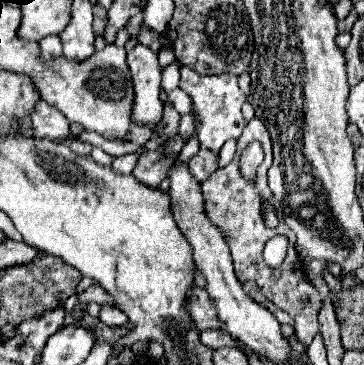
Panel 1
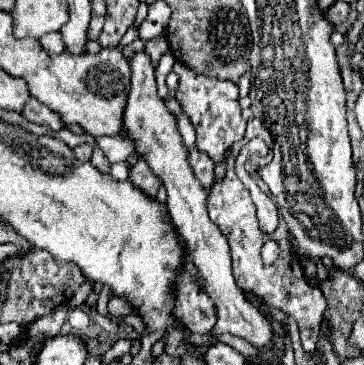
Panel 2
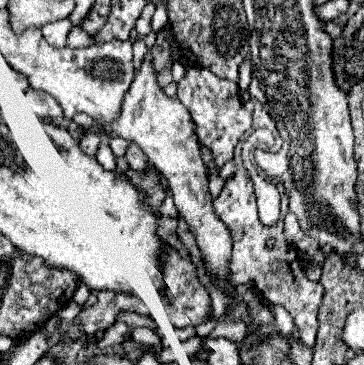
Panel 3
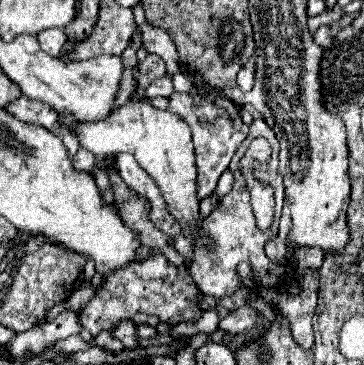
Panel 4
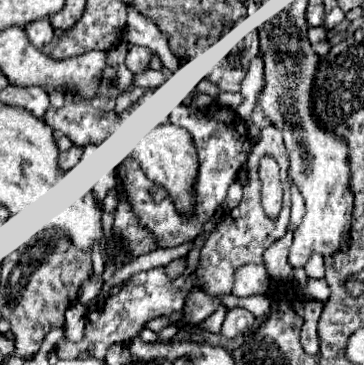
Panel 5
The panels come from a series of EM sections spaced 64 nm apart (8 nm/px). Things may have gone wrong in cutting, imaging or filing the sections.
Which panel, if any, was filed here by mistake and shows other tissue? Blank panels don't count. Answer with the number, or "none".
none

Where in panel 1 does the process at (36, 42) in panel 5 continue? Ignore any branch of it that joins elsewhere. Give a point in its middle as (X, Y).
(51, 47)

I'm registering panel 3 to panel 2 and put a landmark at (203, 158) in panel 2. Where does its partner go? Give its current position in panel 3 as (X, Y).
(209, 148)

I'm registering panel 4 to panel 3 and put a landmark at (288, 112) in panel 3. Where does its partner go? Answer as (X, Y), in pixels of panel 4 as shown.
(285, 121)

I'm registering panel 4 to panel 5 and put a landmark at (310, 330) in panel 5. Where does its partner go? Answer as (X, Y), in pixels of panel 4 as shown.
(304, 323)

